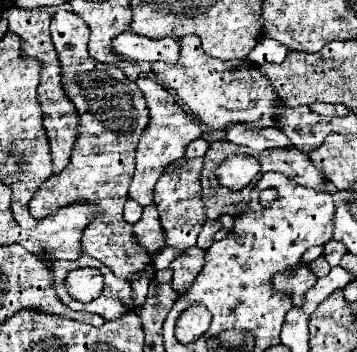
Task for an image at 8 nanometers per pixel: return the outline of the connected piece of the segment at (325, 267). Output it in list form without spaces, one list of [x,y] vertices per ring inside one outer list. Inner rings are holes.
[[[320,255],[318,259],[314,259],[308,267],[312,269],[312,273],[314,273],[316,277],[322,277],[322,275],[326,275],[326,273],[330,271],[330,265],[328,265],[328,261],[326,261],[324,255]]]

